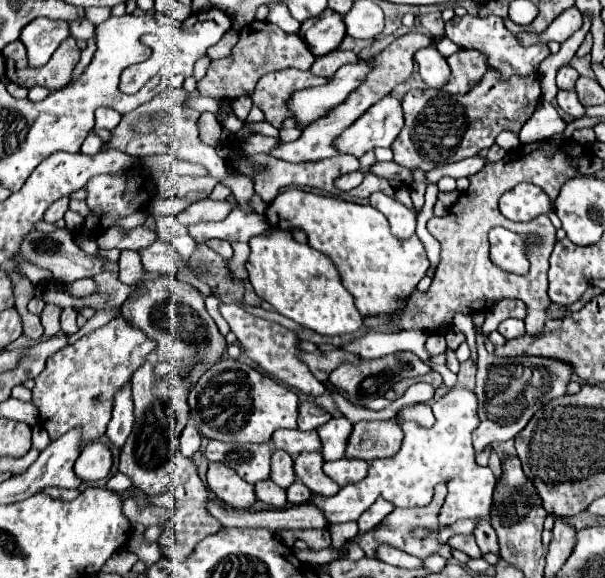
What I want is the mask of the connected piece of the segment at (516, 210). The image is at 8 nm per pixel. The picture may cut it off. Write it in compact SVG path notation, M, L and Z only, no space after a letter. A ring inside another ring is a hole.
M520 183L512 190L505 192L499 199L499 211L511 221L531 221L541 213L549 213L553 225L559 229L561 223L551 211L549 197L543 189L530 183Z

